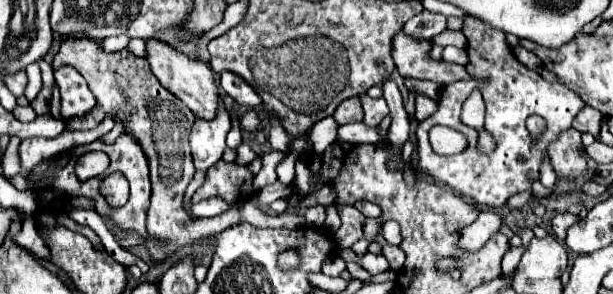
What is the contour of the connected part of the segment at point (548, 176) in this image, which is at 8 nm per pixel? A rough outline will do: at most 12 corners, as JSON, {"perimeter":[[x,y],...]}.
{"perimeter":[[548,159],[540,169],[540,183],[552,187],[556,183]]}

